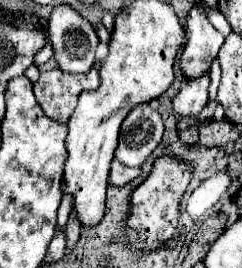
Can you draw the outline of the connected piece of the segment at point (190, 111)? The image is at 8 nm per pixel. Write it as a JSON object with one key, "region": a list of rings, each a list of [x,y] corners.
{"region":[[[210,72],[186,80],[172,100],[176,116],[196,116],[208,102],[208,86],[210,86]]]}

